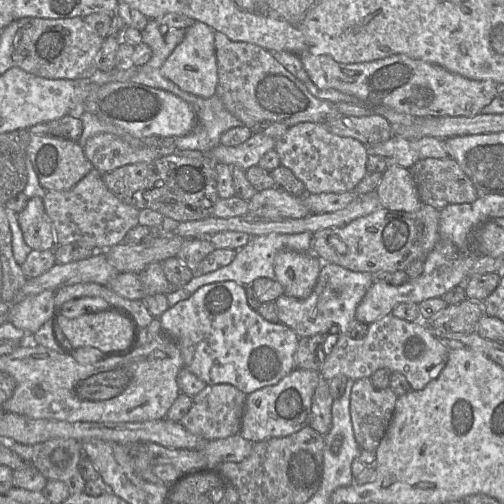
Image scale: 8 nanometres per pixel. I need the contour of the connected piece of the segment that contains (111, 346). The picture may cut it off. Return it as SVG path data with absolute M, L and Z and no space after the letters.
M86 312L76 318L62 316L58 328L77 353L89 350L100 354L123 352L130 346L129 321L116 313Z

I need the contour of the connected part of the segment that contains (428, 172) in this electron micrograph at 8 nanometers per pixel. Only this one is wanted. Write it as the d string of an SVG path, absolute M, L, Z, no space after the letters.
M426 158L409 168L420 200L438 210L450 204L472 203L479 196L452 158Z

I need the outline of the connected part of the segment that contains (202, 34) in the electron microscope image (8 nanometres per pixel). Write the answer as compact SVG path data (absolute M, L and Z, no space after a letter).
M193 22L186 29L183 41L173 50L161 68L161 74L181 90L203 99L211 98L216 94L218 85L214 32L203 22Z

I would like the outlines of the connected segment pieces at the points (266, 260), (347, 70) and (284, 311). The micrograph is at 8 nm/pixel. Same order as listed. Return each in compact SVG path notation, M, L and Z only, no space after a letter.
M310 232L297 234L270 233L251 237L250 241L236 252L235 258L229 265L201 276L193 276L193 278L182 288L192 295L200 287L215 282L234 281L239 285L247 287L251 286L251 283L257 278L276 279L274 270L275 256L282 250L310 252L311 238L312 233Z
M301 54L299 58L318 88L335 89L354 96L370 108L385 106L421 117L473 117L497 96L498 84L492 80L471 80L405 54L352 64L336 62L329 55Z
M324 263L315 288L307 298L296 299L283 294L275 301L279 323L293 330L299 338L329 333L348 335L356 321L356 308L373 283L374 275L369 272L355 272L336 264Z

